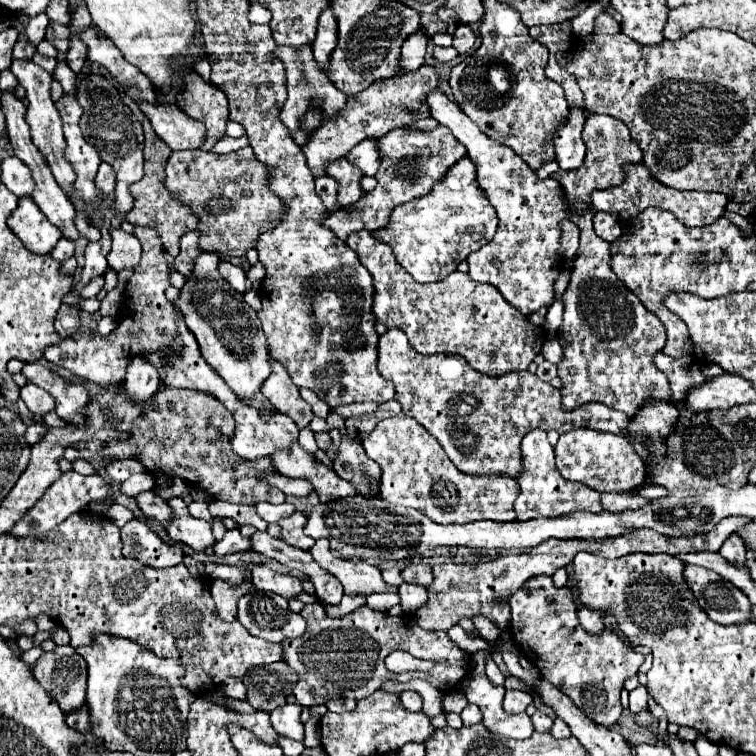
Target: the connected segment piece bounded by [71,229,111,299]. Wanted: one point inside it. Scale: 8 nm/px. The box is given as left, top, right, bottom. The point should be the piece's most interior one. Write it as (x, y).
(95, 263)

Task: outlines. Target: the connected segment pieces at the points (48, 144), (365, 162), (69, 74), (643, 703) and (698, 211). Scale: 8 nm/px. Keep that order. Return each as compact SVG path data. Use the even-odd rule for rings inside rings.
M13 61L11 65L11 71L13 75L17 75L17 81L19 85L25 89L27 93L27 99L29 100L29 105L27 107L25 119L30 127L31 139L37 149L43 153L43 157L47 159L51 171L53 171L53 177L55 181L59 183L59 187L69 193L73 187L71 183L75 181L75 173L71 169L71 165L65 161L63 157L63 149L65 149L65 137L63 137L63 131L61 131L61 117L59 117L59 111L55 109L53 101L51 101L51 95L49 95L49 85L53 81L53 77L43 71L39 65L33 61L27 61L31 63L31 67L25 67L25 65L19 65L19 63L25 63L25 61Z
M361 141L347 153L347 161L363 171L363 175L375 175L379 169L379 153L373 141Z
M59 63L55 73L53 73L53 77L63 85L63 93L65 95L73 95L75 93L75 79L77 79L77 75L69 69L67 63Z
M641 685L633 691L629 691L629 709L631 709L631 713L637 713L645 707L647 707L647 689Z
M643 163L639 165L623 165L625 179L621 185L611 189L599 189L591 193L591 205L595 211L605 211L613 215L617 221L633 219L637 213L641 213L647 207L659 207L663 211L673 213L683 225L689 227L703 227L709 225L723 215L728 198L723 193L707 193L707 191L679 191L671 187L663 187L659 181L647 173L647 167Z

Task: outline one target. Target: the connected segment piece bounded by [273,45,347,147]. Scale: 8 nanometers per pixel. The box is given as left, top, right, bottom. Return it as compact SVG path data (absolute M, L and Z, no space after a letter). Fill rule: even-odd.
M277 47L275 53L273 53L275 59L279 59L283 65L285 65L285 75L287 75L287 101L283 103L283 109L279 113L283 125L291 131L291 137L293 141L299 145L299 147L305 147L307 141L313 137L315 129L313 131L305 131L301 127L301 119L305 117L305 113L309 113L311 109L319 111L321 113L321 127L331 121L345 105L347 101L347 95L339 89L335 89L335 85L327 79L327 75L323 71L319 71L315 59L313 59L313 51L311 47L303 47L303 49L287 49L287 47Z

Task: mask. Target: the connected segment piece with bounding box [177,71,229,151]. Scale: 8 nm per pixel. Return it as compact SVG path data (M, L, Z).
M195 71L185 75L185 91L177 95L179 107L193 119L207 127L207 141L203 151L211 151L213 145L225 135L225 125L229 121L227 97L213 85L205 83Z

